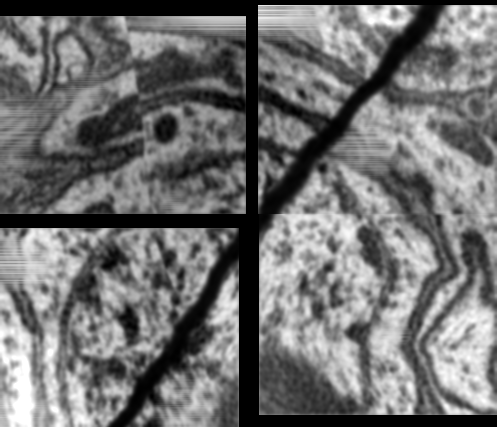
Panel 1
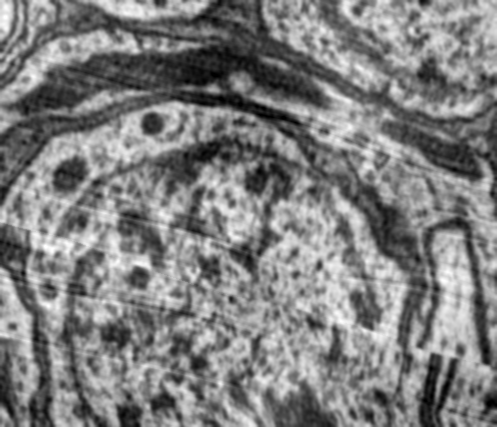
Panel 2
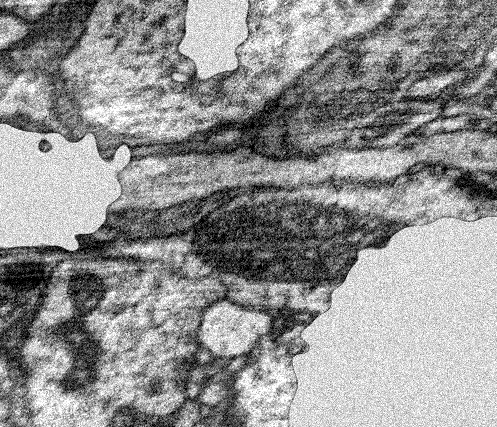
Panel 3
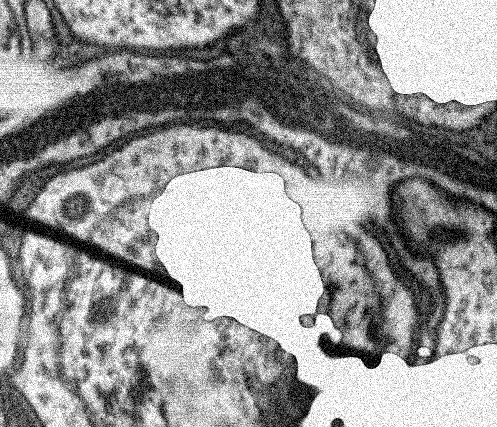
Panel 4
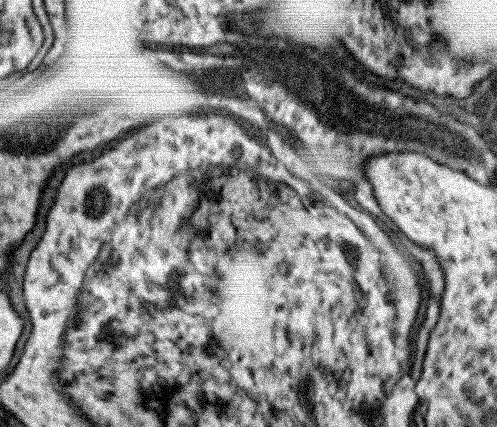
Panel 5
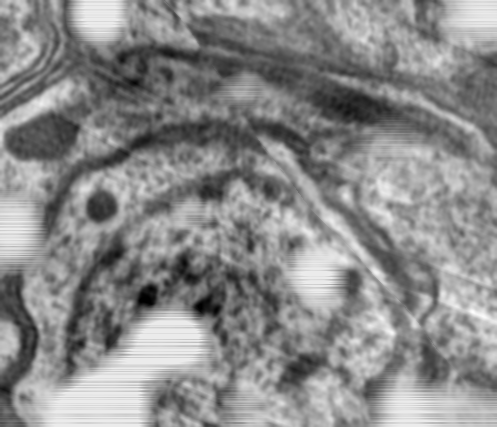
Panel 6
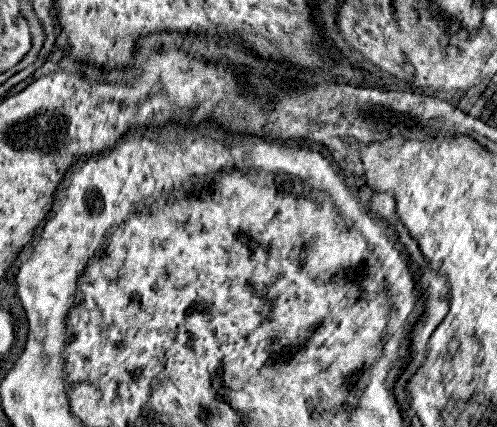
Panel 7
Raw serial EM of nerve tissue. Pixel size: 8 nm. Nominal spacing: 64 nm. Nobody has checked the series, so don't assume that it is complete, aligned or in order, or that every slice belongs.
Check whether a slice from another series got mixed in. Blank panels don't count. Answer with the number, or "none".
3

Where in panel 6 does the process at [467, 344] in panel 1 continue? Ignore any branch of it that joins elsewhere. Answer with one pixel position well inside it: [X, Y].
[447, 213]

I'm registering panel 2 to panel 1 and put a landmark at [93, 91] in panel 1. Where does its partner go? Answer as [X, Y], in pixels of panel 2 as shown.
[66, 43]

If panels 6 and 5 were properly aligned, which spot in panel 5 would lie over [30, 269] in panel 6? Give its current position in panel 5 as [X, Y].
[38, 266]

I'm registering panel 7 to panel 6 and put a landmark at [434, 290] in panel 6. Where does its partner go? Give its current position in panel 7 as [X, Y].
[450, 299]

